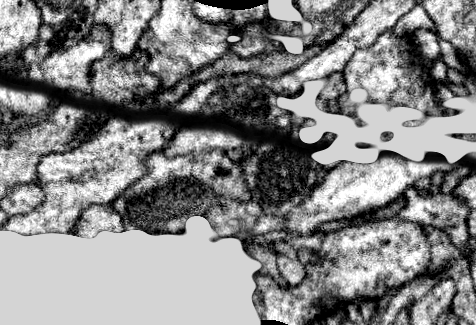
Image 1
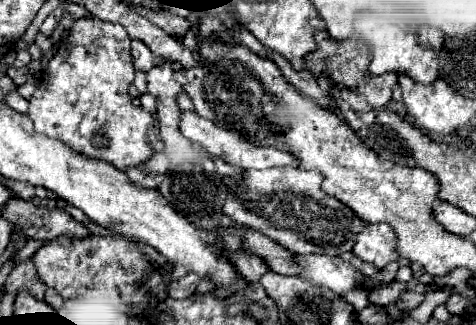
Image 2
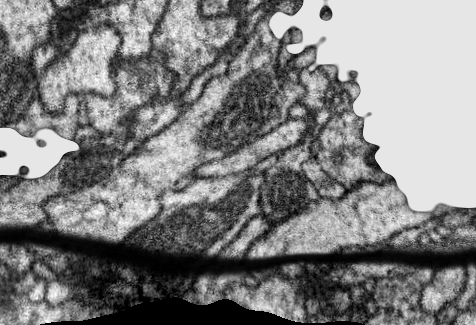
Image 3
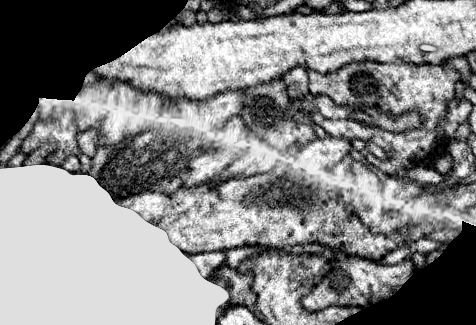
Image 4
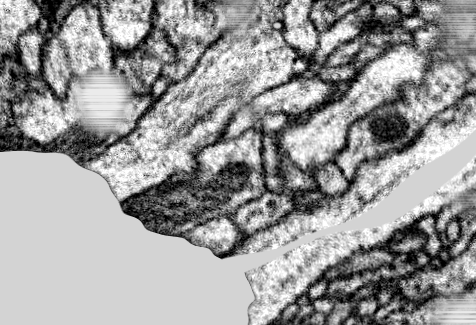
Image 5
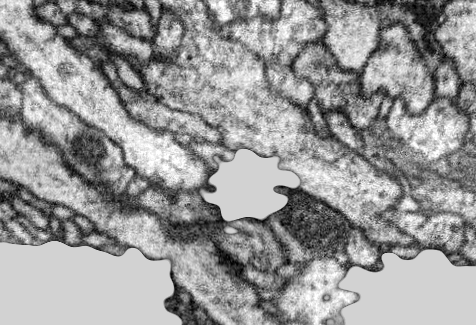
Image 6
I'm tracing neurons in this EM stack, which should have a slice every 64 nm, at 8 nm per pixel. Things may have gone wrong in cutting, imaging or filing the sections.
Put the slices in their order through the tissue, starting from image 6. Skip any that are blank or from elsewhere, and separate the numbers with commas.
6, 5, 4, 3, 2, 1

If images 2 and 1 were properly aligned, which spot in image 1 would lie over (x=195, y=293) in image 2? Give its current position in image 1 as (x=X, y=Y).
(x=280, y=281)

